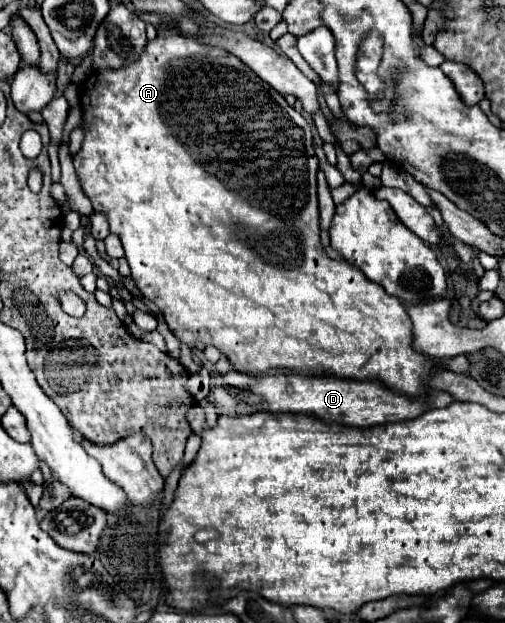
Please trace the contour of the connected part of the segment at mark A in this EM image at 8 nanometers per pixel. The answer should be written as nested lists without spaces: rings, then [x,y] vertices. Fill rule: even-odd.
[[[181,33],[161,35],[147,43],[145,53],[139,61],[117,69],[117,71],[93,71],[81,85],[81,107],[83,107],[83,129],[85,139],[81,151],[73,157],[75,171],[83,183],[85,195],[91,199],[95,211],[107,213],[111,233],[119,235],[125,257],[131,267],[131,277],[147,301],[153,301],[165,315],[165,321],[179,343],[195,347],[197,343],[217,347],[243,375],[259,377],[271,369],[287,369],[303,377],[335,375],[341,379],[357,381],[381,381],[395,393],[403,393],[411,399],[421,397],[427,389],[429,379],[441,371],[441,361],[421,355],[413,349],[413,323],[403,303],[385,293],[385,289],[349,265],[347,261],[335,261],[325,255],[319,241],[319,205],[317,205],[317,169],[319,161],[313,149],[313,135],[309,123],[287,105],[273,87],[265,85],[241,59],[209,47],[195,37]]]

